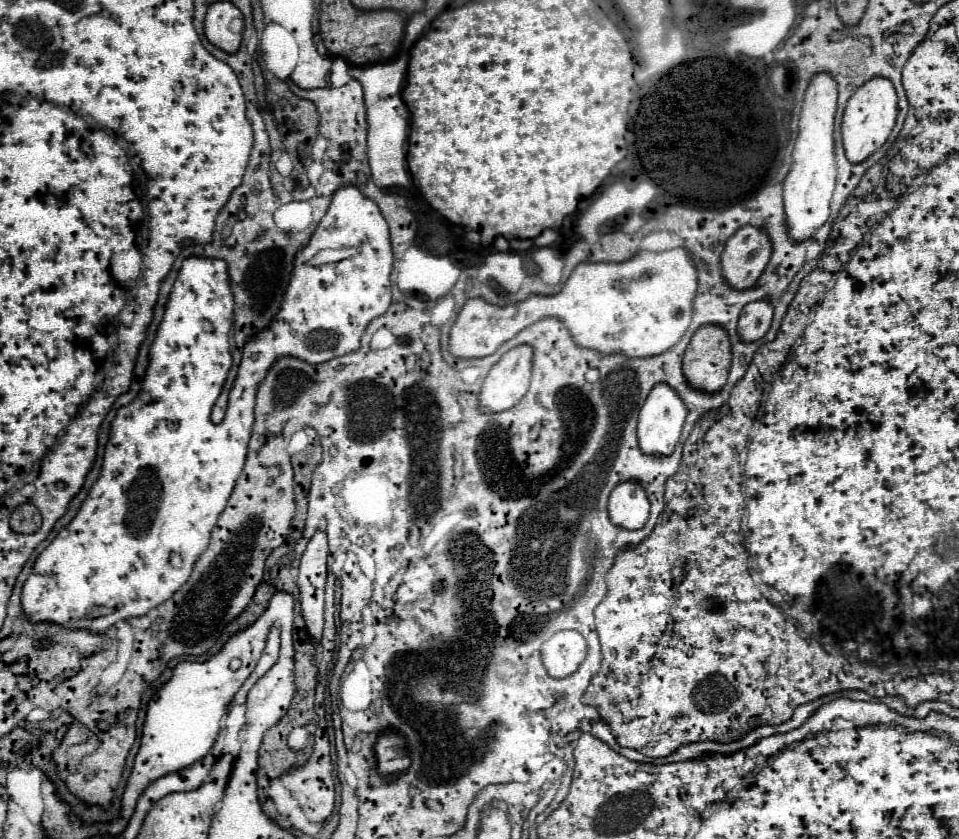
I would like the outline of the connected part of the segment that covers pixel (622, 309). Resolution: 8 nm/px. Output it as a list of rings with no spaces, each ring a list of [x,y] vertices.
[[[684,247],[662,253],[640,251],[636,257],[624,263],[580,263],[564,283],[562,291],[556,295],[530,295],[528,299],[506,307],[490,305],[484,299],[468,299],[450,329],[450,353],[462,359],[492,355],[502,343],[512,339],[522,329],[534,325],[544,317],[556,317],[564,323],[574,343],[582,349],[592,349],[602,355],[620,353],[626,357],[654,357],[668,351],[686,333],[692,319],[692,299],[696,295],[696,287],[696,267]]]

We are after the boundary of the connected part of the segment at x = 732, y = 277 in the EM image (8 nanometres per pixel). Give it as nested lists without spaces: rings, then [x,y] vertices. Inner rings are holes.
[[[746,225],[742,229],[738,229],[728,241],[726,247],[720,255],[720,263],[722,263],[722,277],[724,281],[738,291],[750,289],[754,287],[756,279],[762,275],[764,267],[768,265],[768,255],[772,253],[772,243],[768,243],[768,235],[764,235],[764,229]]]

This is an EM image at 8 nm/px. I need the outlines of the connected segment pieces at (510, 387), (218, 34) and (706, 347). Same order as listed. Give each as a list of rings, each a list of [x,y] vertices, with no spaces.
[[[510,349],[486,375],[478,395],[480,413],[500,413],[512,409],[528,391],[532,373],[532,349]]]
[[[218,1],[208,7],[204,19],[204,33],[212,45],[228,53],[236,53],[242,41],[242,31],[244,31],[244,17],[234,3]]]
[[[700,327],[684,353],[682,371],[690,387],[706,393],[716,393],[724,387],[732,353],[728,335],[722,327]]]

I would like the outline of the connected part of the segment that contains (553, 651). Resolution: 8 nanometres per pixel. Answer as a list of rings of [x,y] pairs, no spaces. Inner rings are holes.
[[[574,629],[554,633],[542,645],[542,663],[550,677],[562,679],[572,675],[586,657],[586,639]]]

